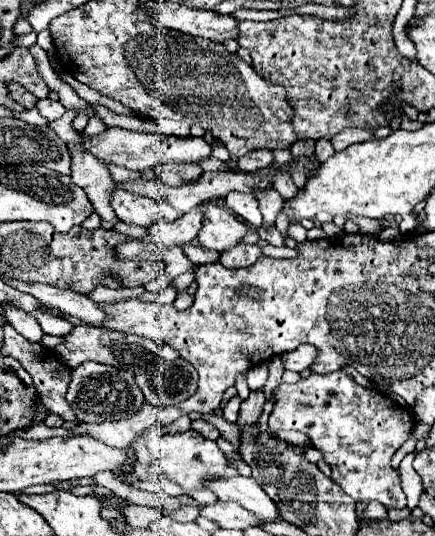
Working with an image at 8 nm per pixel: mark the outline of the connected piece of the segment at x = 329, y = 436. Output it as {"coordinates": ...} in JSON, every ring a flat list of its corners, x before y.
{"coordinates":[[343,369,327,375,313,373,295,385,281,383,273,395,275,407,269,415,269,427,305,433,311,445,319,449,331,465,331,481,355,503,379,501,387,509,403,509,407,505,401,475,391,467,391,457,407,441,415,425,407,409,393,405,387,395,357,385]]}

